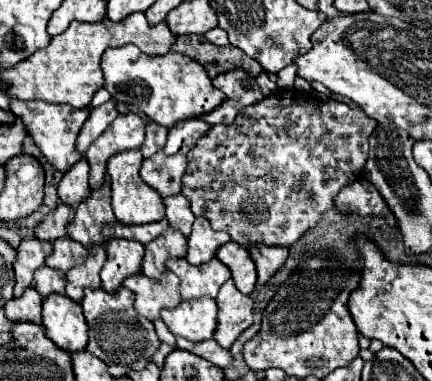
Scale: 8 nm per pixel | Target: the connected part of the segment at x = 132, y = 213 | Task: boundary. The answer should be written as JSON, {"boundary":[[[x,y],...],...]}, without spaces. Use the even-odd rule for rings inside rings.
{"boundary":[[[125,150],[121,154],[113,154],[107,160],[107,172],[111,176],[111,192],[113,192],[113,212],[115,218],[123,224],[149,224],[165,218],[161,196],[155,194],[155,190],[151,190],[151,186],[147,186],[139,176],[141,162],[143,156],[139,150],[129,150],[129,152]]]}

